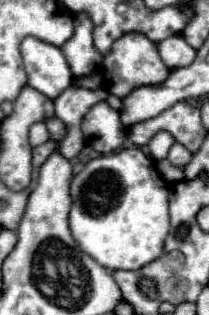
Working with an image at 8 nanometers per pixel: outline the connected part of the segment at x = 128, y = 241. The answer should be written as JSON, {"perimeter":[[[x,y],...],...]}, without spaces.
{"perimeter":[[[138,147],[90,159],[70,183],[70,231],[84,253],[106,269],[142,269],[158,259],[170,231],[168,183]]]}

